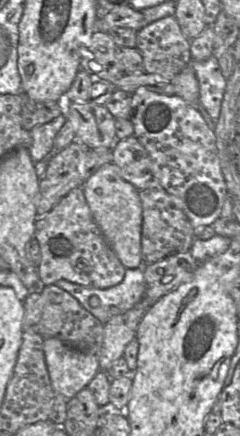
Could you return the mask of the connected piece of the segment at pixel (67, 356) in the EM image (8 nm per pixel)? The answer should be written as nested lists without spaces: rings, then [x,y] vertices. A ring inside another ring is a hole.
[[[55,337],[43,340],[45,362],[56,394],[68,400],[100,371],[97,355],[81,352]]]

